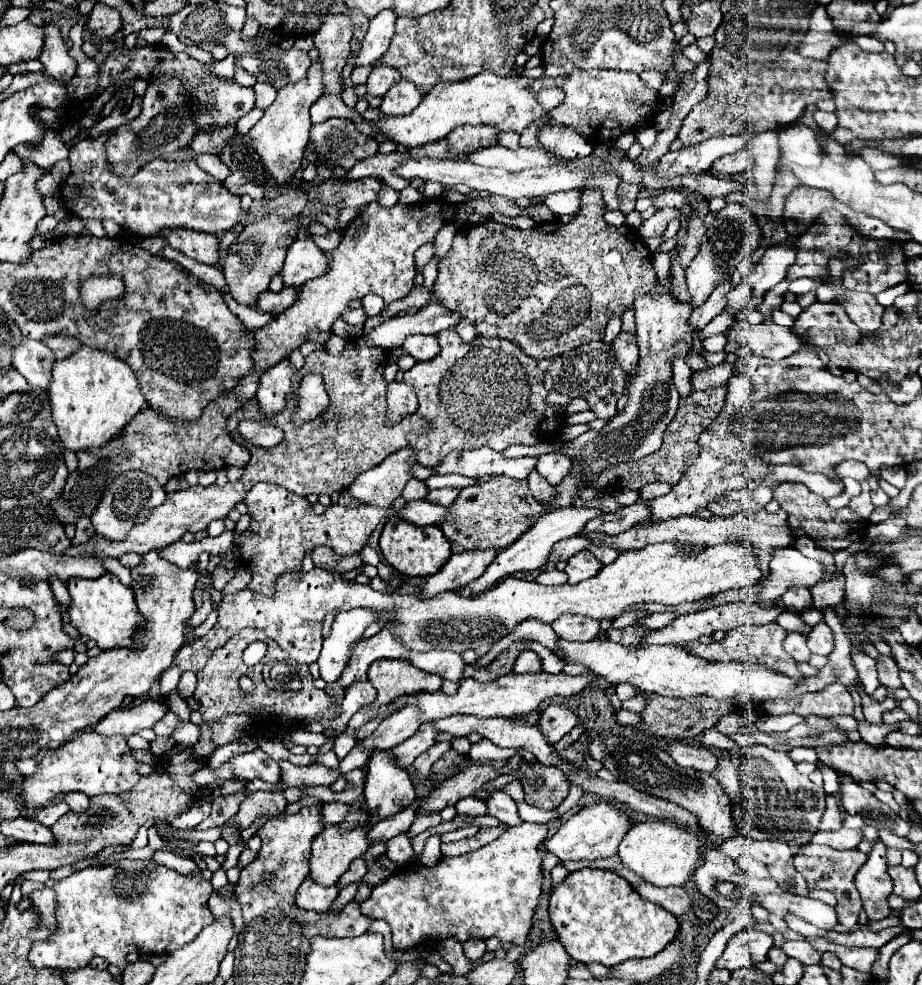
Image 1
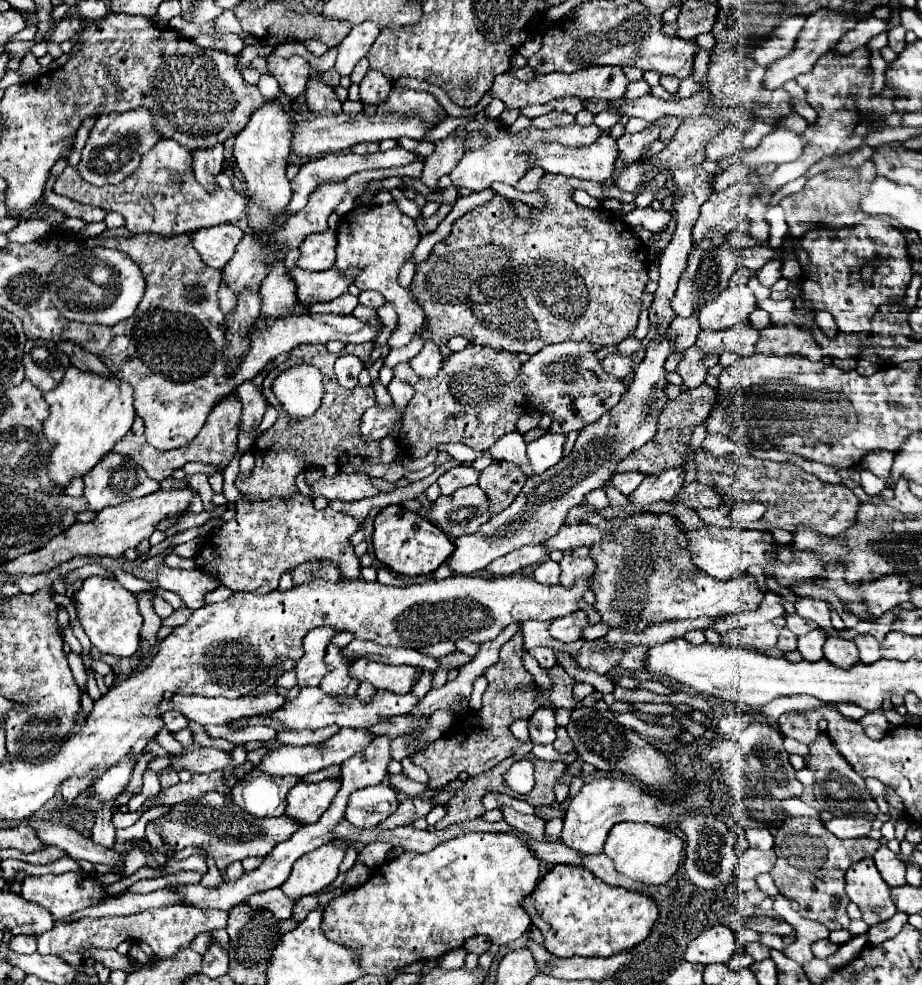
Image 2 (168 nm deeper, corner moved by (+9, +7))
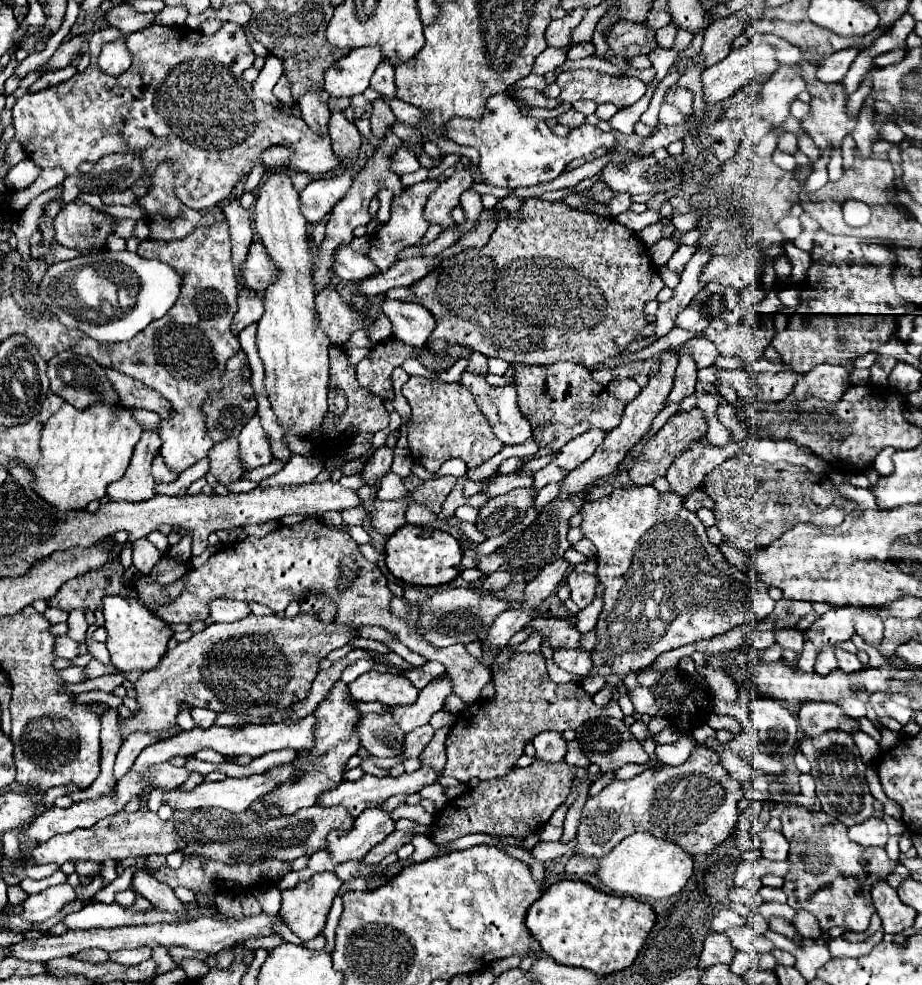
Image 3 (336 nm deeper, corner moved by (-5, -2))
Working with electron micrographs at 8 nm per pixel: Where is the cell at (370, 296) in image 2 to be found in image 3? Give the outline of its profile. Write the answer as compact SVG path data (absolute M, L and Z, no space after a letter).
M382 301L382 313L392 321L392 333L396 339L412 347L424 347L430 331L434 329L434 317L426 307L406 301Z

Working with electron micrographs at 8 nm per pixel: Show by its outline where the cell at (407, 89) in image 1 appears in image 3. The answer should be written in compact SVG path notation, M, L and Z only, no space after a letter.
M504 93L494 95L492 101L486 103L486 111L480 121L466 117L452 117L450 121L446 121L444 127L436 127L430 115L432 115L430 111L422 111L422 121L414 127L420 133L420 141L426 143L430 135L438 135L458 145L476 147L480 151L478 171L484 183L492 187L516 189L516 187L546 183L556 179L570 161L588 157L600 147L604 147L606 151L612 151L616 147L614 133L604 133L592 125L582 125L578 129L572 129L566 137L558 137L548 129L544 121L520 115L514 99L506 97Z

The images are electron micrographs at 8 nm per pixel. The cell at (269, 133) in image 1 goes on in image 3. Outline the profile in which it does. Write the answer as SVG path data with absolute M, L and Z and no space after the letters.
M272 145L266 151L262 151L262 165L266 167L266 179L260 185L258 201L254 205L254 225L262 239L262 245L266 247L270 263L278 269L278 277L274 283L268 285L264 291L264 315L258 321L258 337L256 347L260 353L260 359L264 361L266 369L266 391L268 399L274 407L274 413L278 415L278 421L282 421L284 431L294 431L300 437L312 437L312 433L318 431L322 417L328 409L326 395L328 395L328 347L330 339L320 327L320 317L314 309L314 283L312 283L312 255L308 251L308 221L300 213L300 197L294 191L292 185L292 169L286 167L286 159L290 159L294 151L286 145Z

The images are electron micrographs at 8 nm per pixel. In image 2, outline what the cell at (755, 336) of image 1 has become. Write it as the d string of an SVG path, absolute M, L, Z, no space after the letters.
M740 324L728 330L720 332L708 332L702 330L698 334L696 346L704 350L704 354L716 354L722 352L736 352L738 356L750 356L754 354L754 344L760 340L760 332L754 330L750 324Z

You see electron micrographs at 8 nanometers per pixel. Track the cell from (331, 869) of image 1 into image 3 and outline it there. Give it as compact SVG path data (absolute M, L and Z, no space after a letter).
M324 871L324 873L316 873L310 879L298 883L292 889L284 889L282 891L282 907L280 907L280 915L286 915L286 921L290 923L290 929L302 939L302 941L310 941L314 939L326 921L326 915L330 911L332 899L338 895L340 887L344 885L344 881L334 875L332 871Z

